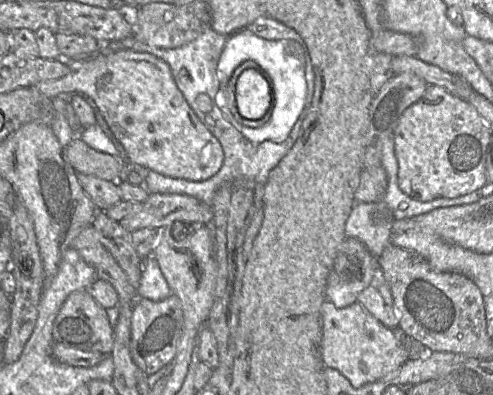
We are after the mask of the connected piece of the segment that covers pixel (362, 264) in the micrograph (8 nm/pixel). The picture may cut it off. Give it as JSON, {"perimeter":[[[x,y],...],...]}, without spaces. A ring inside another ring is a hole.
{"perimeter":[[[346,237],[328,275],[327,299],[337,308],[345,308],[355,303],[378,269],[377,257],[359,240]]]}

